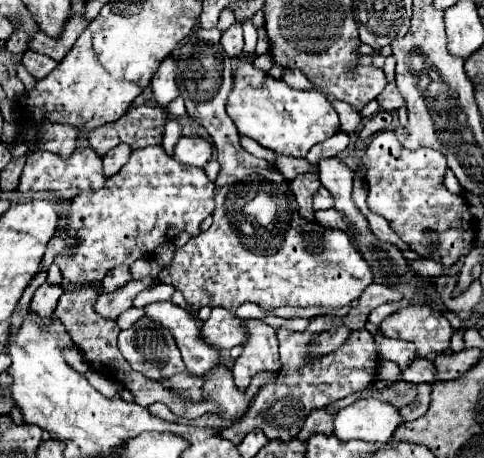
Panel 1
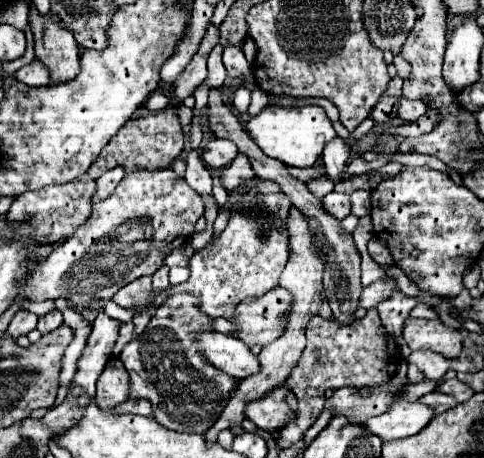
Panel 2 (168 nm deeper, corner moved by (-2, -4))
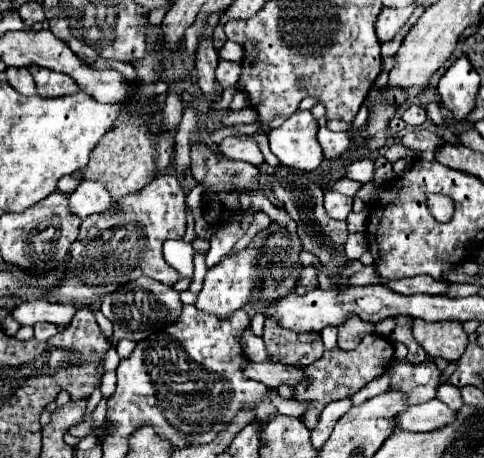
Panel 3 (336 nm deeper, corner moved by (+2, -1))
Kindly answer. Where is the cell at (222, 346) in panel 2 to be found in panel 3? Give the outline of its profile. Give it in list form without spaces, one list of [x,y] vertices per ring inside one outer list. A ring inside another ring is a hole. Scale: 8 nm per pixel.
[[[247,360],[247,364],[243,366],[243,374],[247,378],[259,380],[271,388],[277,388],[281,382],[295,386],[297,382],[301,382],[305,378],[305,374],[301,370],[295,370],[293,366],[285,366],[285,364],[277,364],[277,362],[257,364],[253,360]]]

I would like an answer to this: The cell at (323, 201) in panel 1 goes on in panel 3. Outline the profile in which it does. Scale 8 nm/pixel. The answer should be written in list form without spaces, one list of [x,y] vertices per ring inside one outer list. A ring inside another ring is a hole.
[[[325,192],[325,212],[333,220],[345,220],[347,214],[351,212],[353,198],[343,196],[339,192]]]

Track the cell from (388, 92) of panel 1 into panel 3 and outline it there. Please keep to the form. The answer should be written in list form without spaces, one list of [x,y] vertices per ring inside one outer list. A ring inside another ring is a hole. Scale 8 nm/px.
[[[409,106],[409,108],[405,108],[405,112],[403,112],[403,122],[405,124],[409,124],[409,126],[421,126],[425,120],[427,120],[427,114],[425,114],[425,110],[421,108],[421,106]]]

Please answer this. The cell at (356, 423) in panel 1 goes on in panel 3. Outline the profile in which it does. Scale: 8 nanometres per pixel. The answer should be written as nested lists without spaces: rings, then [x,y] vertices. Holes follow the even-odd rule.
[[[437,398],[417,406],[409,406],[405,412],[401,412],[395,418],[397,428],[409,430],[409,432],[437,430],[441,426],[447,426],[453,420],[455,420],[455,410],[451,410],[447,404],[443,404]]]

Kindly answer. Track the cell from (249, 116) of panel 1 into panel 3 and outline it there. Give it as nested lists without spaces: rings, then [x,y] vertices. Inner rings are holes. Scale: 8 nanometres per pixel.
[[[297,110],[279,128],[267,132],[271,152],[283,166],[311,172],[323,162],[323,152],[317,142],[319,124],[309,110]]]

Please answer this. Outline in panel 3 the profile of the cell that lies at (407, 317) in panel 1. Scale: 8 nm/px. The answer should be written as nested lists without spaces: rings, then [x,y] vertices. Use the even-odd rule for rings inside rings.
[[[413,320],[413,336],[427,356],[457,360],[467,346],[467,334],[459,322],[425,322]]]

